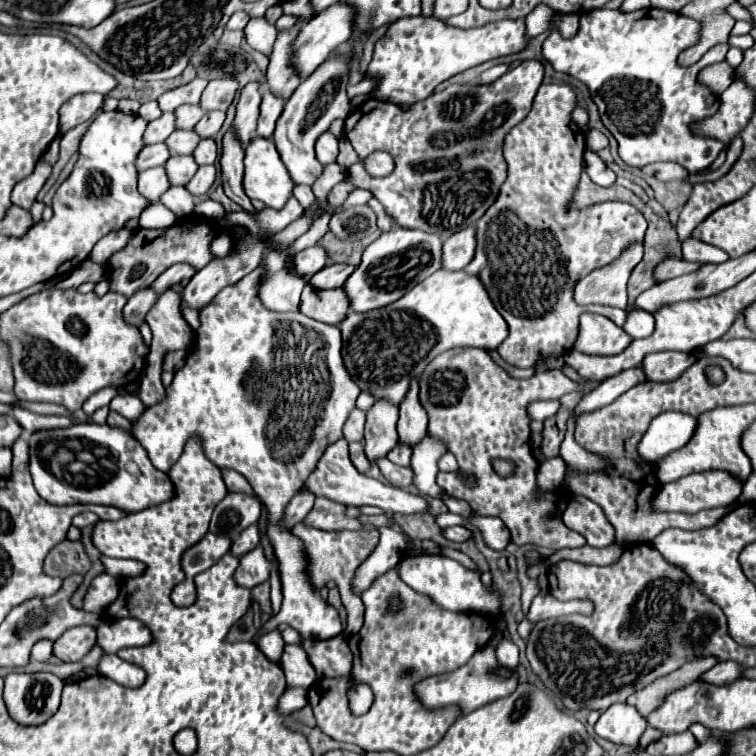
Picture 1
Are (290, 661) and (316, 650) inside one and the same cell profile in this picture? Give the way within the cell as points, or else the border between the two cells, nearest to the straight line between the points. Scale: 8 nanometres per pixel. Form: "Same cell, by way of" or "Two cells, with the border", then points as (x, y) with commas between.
Two cells, with the border (286, 645), (299, 645), (303, 647), (303, 650), (307, 653), (311, 666), (313, 666), (313, 668), (315, 669), (317, 679)

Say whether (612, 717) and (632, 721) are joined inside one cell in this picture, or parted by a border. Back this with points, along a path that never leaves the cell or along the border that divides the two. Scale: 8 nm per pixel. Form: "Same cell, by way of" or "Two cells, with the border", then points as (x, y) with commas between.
Same cell, by way of (622, 721)

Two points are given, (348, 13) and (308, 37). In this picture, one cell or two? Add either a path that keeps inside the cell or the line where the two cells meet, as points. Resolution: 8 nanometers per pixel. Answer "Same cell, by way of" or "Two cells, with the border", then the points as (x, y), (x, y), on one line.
Same cell, by way of (324, 18)

